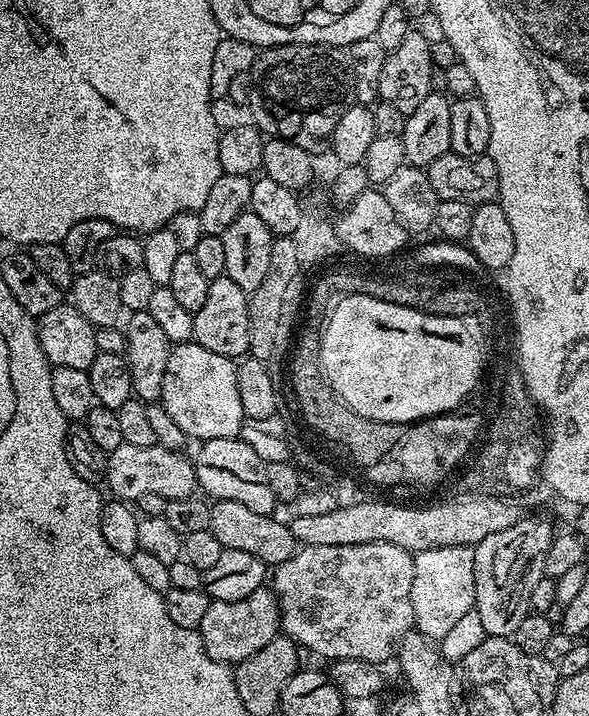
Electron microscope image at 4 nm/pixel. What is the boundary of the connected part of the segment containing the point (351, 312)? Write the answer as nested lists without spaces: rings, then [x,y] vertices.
[[[354,294],[353,296],[341,296],[335,301],[334,307],[328,313],[328,322],[324,332],[320,335],[320,369],[328,380],[329,386],[337,396],[353,408],[359,416],[365,416],[368,420],[381,420],[382,422],[394,422],[405,426],[430,416],[443,416],[452,404],[460,401],[460,396],[465,396],[470,387],[470,381],[475,380],[475,361],[482,353],[472,336],[472,328],[466,326],[464,320],[450,318],[449,316],[435,316],[434,314],[419,312],[405,306],[393,307],[392,302],[386,302],[382,298],[370,298],[366,294]]]

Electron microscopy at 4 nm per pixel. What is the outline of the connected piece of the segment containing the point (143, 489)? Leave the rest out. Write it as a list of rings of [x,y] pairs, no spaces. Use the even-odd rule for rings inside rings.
[[[123,444],[118,450],[108,453],[106,485],[113,497],[125,502],[138,502],[142,494],[162,494],[167,500],[177,500],[197,491],[196,465],[188,460],[183,451],[154,446],[130,446]]]

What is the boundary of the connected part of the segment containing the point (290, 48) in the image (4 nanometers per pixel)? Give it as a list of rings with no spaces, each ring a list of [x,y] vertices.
[[[279,44],[277,48],[263,49],[250,69],[252,93],[247,107],[252,108],[251,119],[265,137],[289,140],[294,146],[302,146],[315,153],[320,143],[331,141],[338,118],[354,100],[354,74],[350,74],[348,53],[344,48],[332,48],[328,44]]]

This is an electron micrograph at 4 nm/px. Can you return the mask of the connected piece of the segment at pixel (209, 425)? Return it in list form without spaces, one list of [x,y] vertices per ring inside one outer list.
[[[195,342],[173,347],[170,362],[166,362],[166,378],[162,381],[159,403],[188,438],[203,442],[239,437],[246,417],[242,410],[242,398],[238,398],[236,365],[233,357],[214,354],[214,350],[206,350],[206,346]]]

